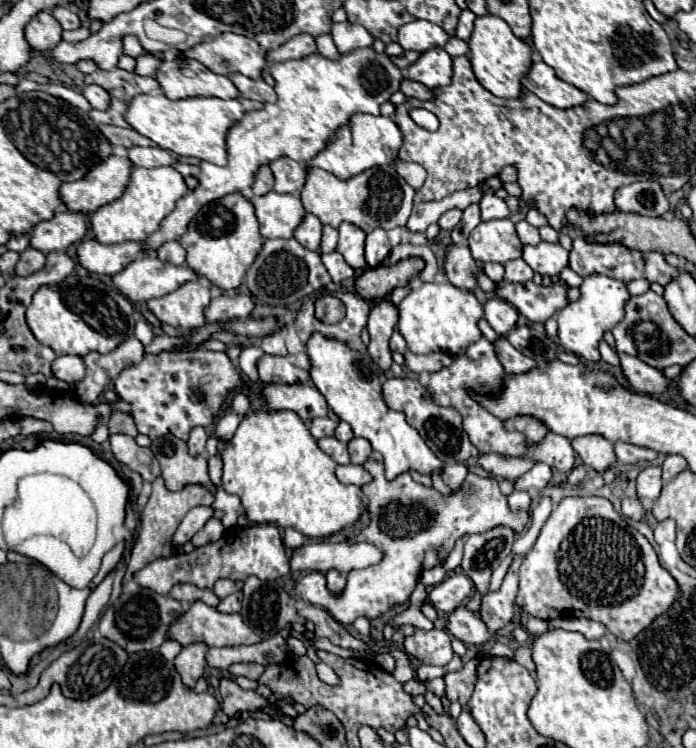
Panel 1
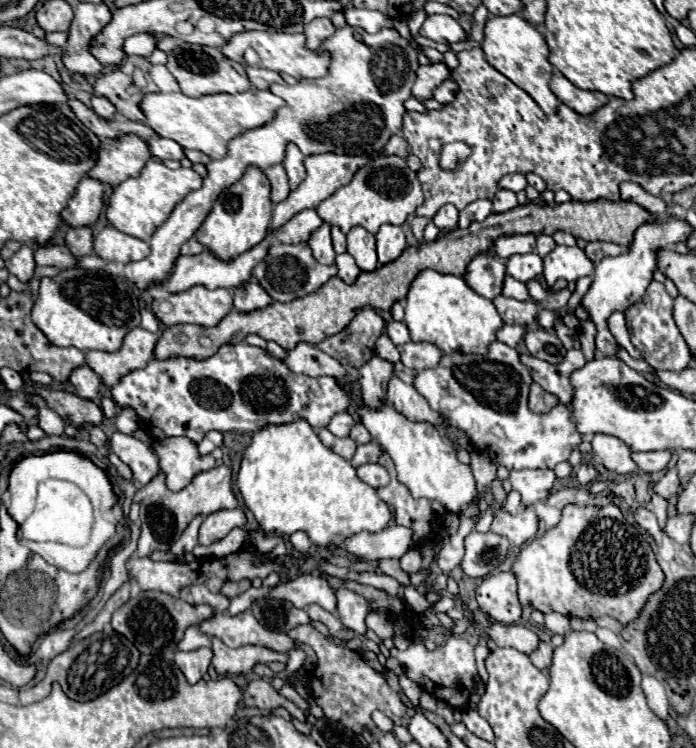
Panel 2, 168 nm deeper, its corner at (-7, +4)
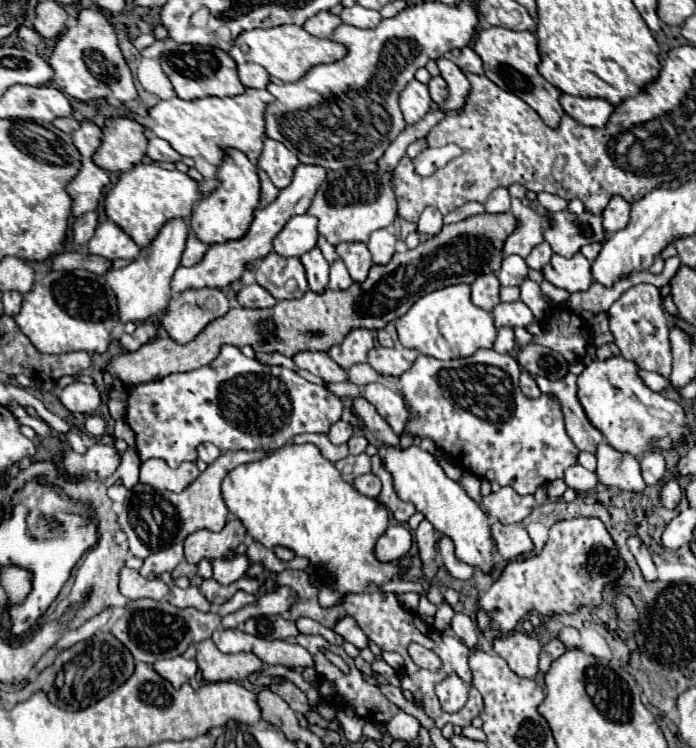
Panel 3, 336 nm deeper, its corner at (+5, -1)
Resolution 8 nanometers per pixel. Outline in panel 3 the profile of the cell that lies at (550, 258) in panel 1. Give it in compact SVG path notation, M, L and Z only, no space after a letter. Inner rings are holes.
M580 252L574 258L564 258L554 254L550 264L544 268L544 278L568 292L584 292L594 282L590 272L590 262Z

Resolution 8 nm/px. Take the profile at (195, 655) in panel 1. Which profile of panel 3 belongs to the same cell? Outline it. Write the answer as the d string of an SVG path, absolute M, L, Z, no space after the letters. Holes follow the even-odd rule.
M182 656L154 662L152 668L154 668L162 678L166 678L174 688L180 688L184 682L188 682L190 678L194 678L194 674L196 674L196 670L198 670L196 660L186 660L186 658L182 658Z

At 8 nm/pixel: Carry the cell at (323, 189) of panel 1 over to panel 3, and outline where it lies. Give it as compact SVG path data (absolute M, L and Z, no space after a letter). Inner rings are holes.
M376 164L330 170L308 208L308 214L318 218L318 232L332 246L338 246L340 242L366 242L374 230L394 224L398 202L390 178L392 174L382 172Z

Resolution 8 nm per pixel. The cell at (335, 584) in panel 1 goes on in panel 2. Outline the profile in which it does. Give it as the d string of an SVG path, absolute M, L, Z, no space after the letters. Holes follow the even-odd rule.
M336 589L336 597L338 597L338 617L340 621L356 631L358 635L366 633L366 613L368 613L368 599L360 597L356 593L352 593L350 589Z

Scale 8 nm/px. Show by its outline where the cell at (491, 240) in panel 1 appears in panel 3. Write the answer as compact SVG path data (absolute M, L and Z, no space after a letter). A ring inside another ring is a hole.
M512 198L511 212L516 216L516 230L508 236L504 244L504 254L518 254L526 258L534 246L538 246L544 240L542 228L544 228L544 216L530 206L524 206L522 200Z

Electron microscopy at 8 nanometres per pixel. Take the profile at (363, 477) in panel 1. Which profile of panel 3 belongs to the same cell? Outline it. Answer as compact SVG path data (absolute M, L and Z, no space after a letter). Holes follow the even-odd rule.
M372 472L370 474L364 474L364 476L358 476L354 480L354 488L364 494L364 496L370 496L370 498L378 498L380 490L382 490L382 484L378 480L378 476L374 476Z

